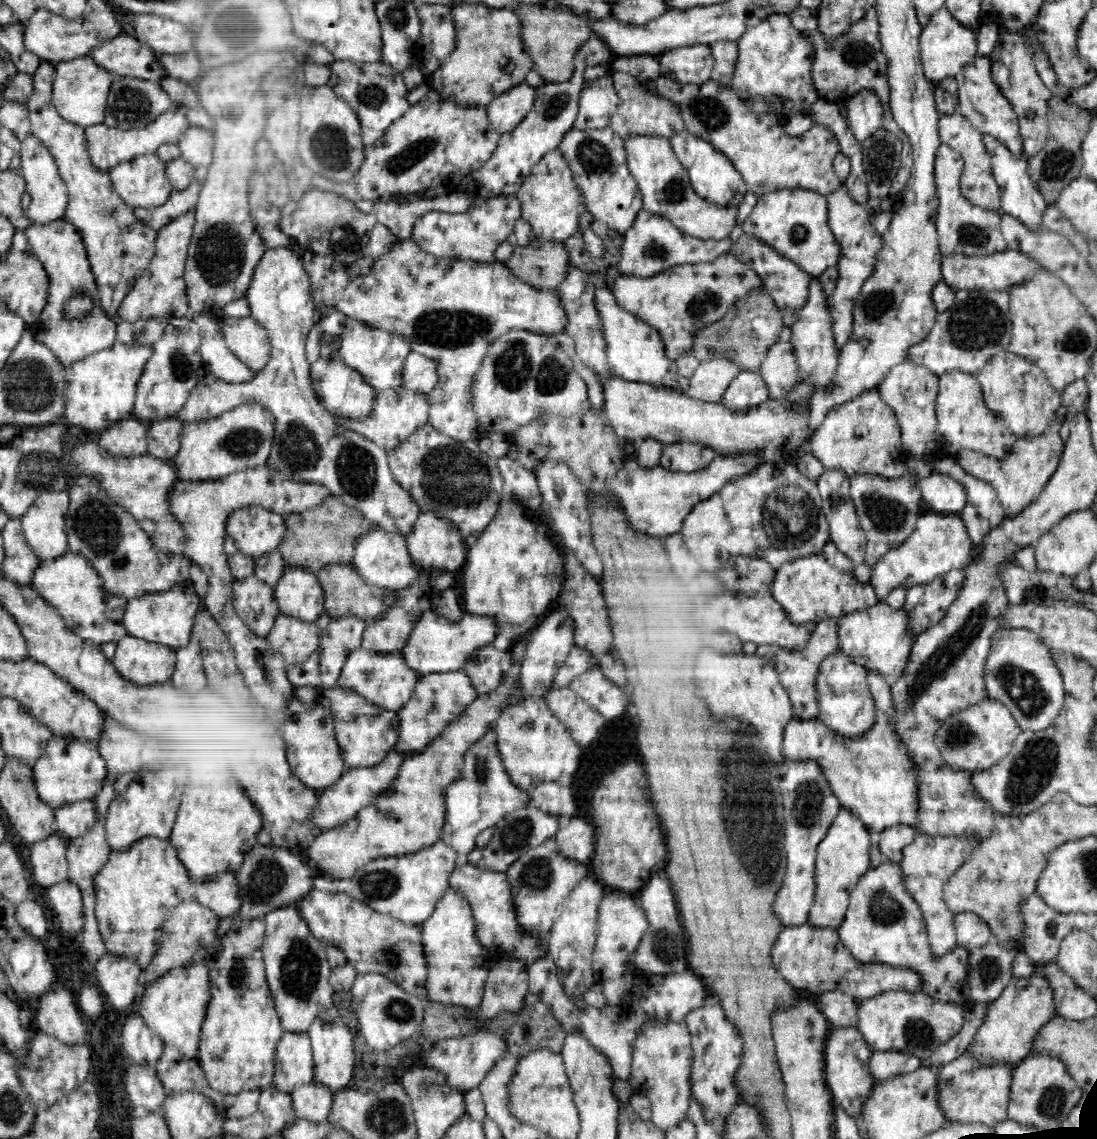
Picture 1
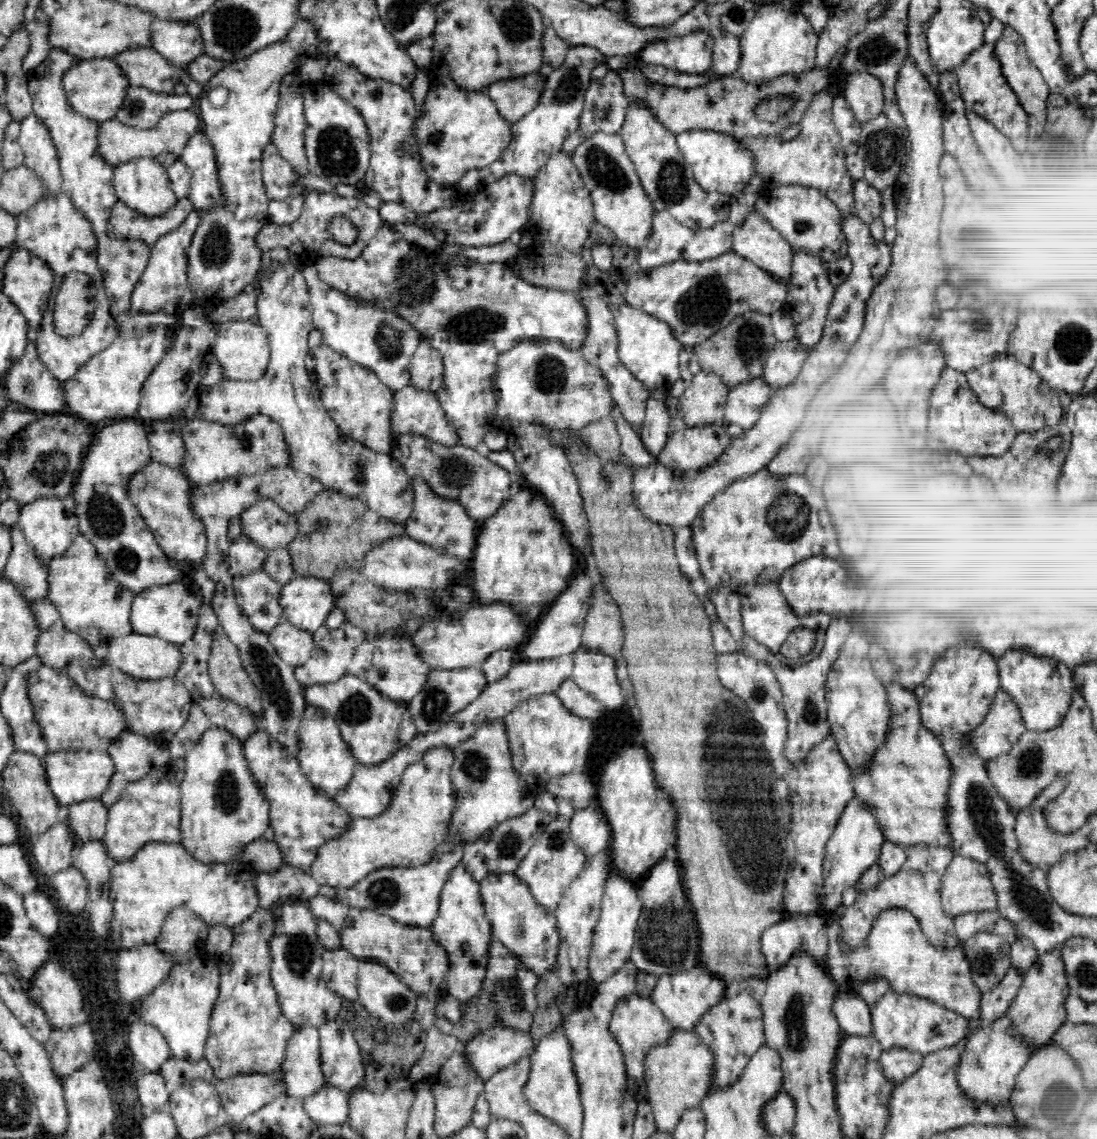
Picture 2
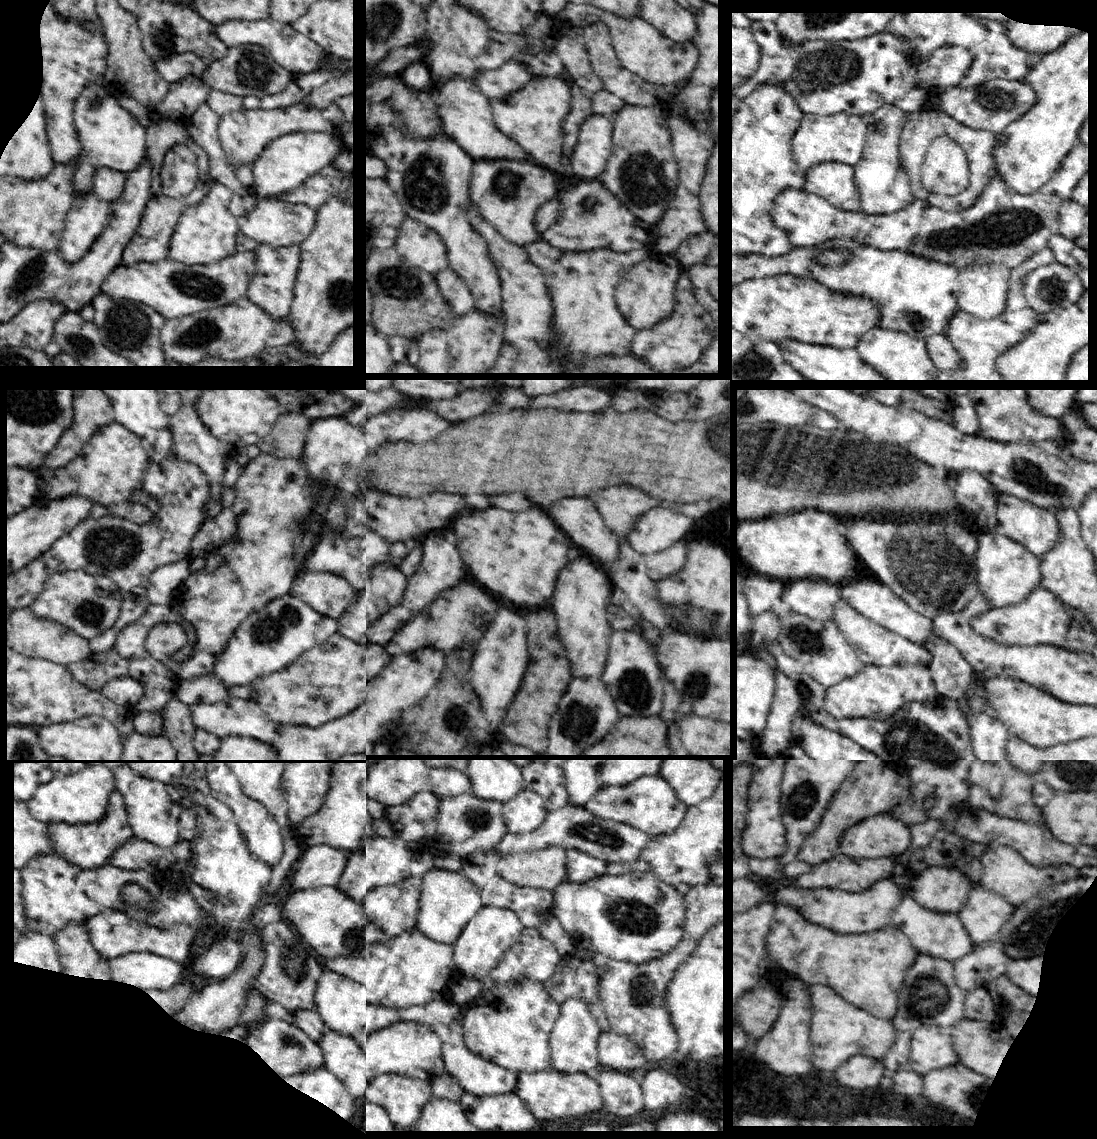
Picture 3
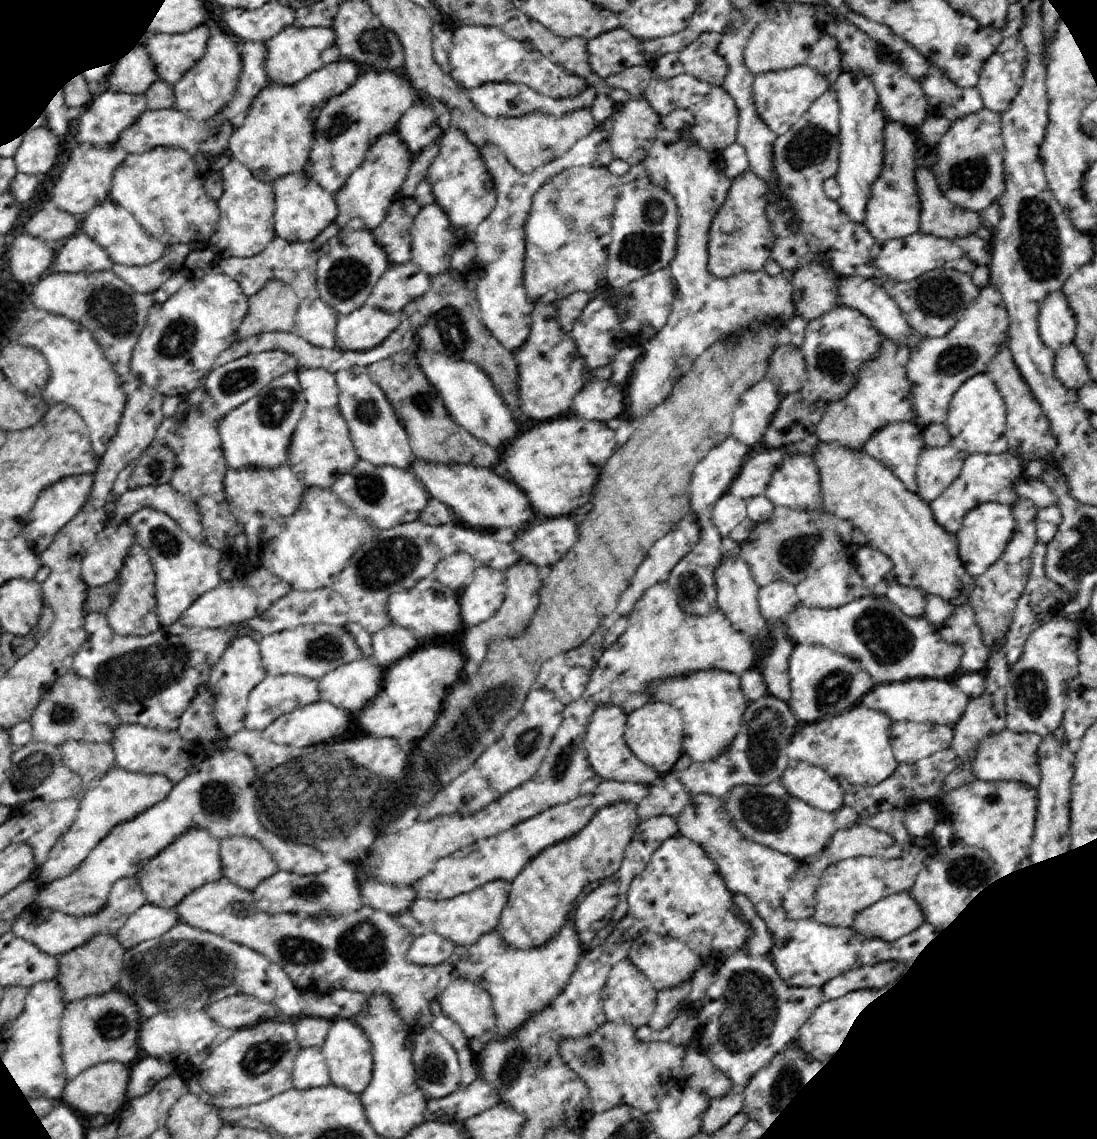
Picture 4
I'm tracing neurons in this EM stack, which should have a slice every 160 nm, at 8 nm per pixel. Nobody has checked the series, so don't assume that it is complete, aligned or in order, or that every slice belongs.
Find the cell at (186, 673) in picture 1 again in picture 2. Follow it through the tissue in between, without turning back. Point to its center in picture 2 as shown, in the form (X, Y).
(196, 652)

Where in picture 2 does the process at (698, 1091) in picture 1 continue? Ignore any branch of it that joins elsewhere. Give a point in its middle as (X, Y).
(734, 1029)

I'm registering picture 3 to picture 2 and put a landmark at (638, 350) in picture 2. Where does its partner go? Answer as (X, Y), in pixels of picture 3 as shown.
(372, 385)

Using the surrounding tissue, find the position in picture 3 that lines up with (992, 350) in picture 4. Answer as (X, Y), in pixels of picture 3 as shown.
(139, 253)

